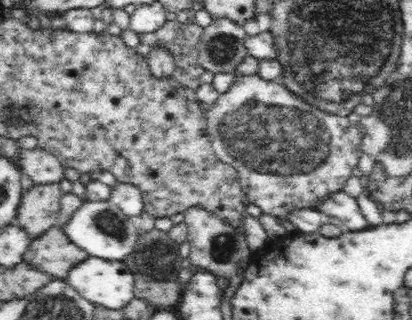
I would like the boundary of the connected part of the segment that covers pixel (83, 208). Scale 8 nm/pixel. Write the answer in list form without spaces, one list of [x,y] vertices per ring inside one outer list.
[[[111,199],[101,202],[88,200],[83,203],[79,207],[79,210],[71,216],[69,224],[63,225],[63,229],[65,229],[71,241],[77,244],[77,246],[81,246],[83,250],[89,252],[89,256],[99,256],[99,258],[105,258],[105,260],[119,260],[119,262],[121,262],[125,256],[131,254],[131,248],[135,248],[141,233],[139,229],[135,228],[132,217],[123,213]]]

